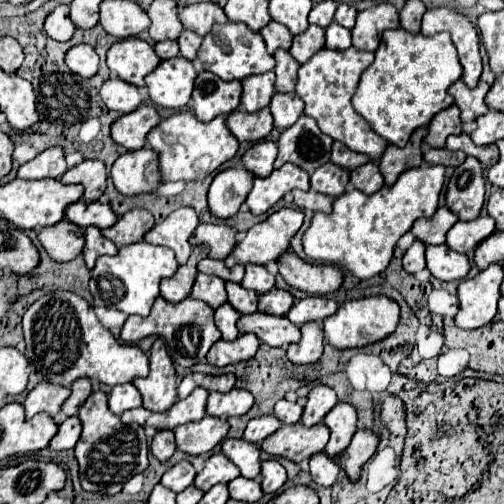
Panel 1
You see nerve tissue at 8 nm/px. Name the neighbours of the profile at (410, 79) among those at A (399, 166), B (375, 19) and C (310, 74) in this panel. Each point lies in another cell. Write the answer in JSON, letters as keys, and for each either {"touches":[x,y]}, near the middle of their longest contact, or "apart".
{"A":{"touches":[409,138]},"B":{"touches":[381,36]},"C":{"touches":[358,111]}}

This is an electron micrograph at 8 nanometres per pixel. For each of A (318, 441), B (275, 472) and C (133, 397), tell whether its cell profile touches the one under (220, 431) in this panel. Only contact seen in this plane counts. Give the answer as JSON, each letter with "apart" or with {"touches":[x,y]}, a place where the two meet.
{"A":"apart","B":"apart","C":"apart"}

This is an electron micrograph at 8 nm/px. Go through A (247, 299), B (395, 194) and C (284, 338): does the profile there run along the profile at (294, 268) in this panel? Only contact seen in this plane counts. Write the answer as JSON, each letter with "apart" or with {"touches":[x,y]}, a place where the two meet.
{"A":"apart","B":{"touches":[328,264]},"C":"apart"}

